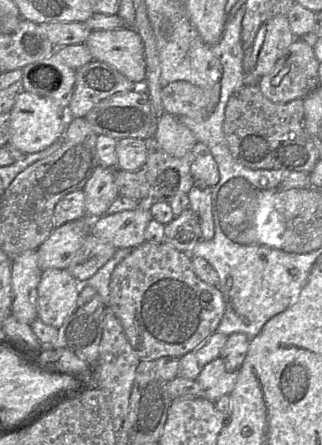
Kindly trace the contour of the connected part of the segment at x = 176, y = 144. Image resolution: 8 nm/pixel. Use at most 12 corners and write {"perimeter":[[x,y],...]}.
{"perimeter":[[163,113],[155,142],[173,157],[197,143],[178,118]]}

